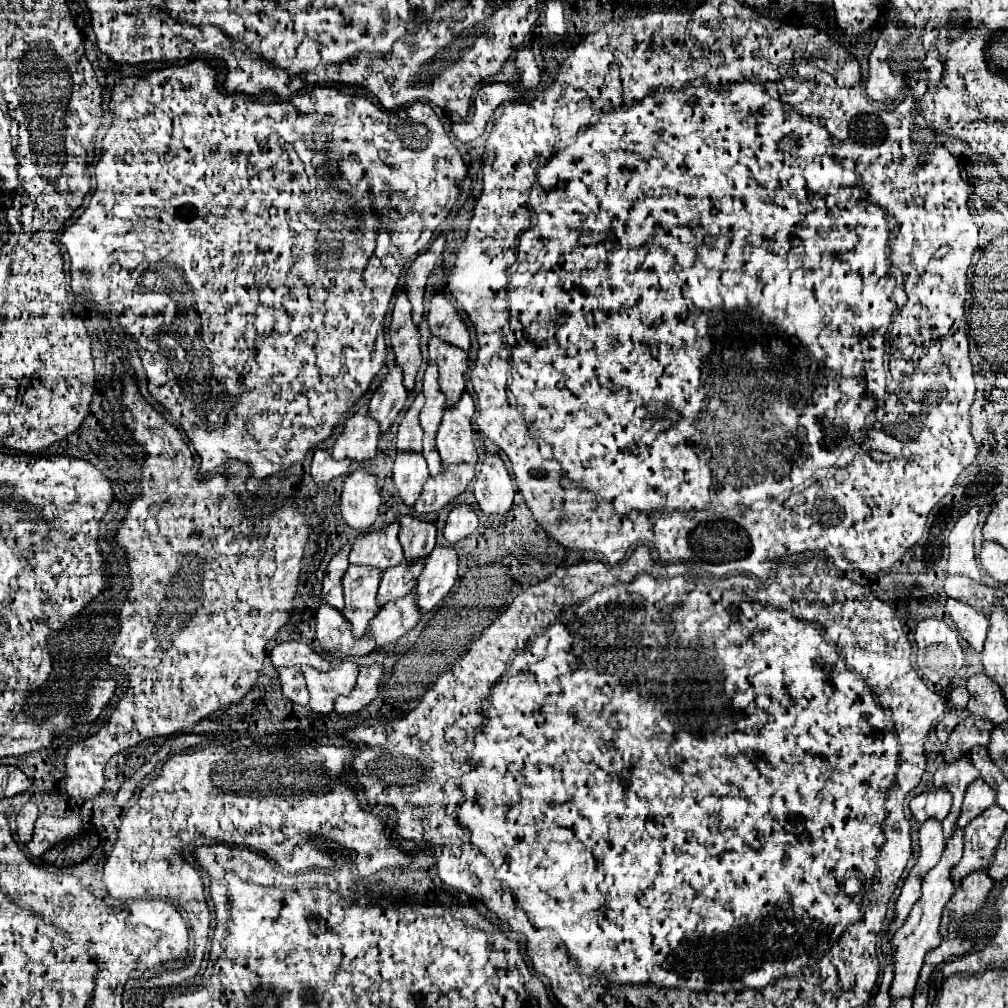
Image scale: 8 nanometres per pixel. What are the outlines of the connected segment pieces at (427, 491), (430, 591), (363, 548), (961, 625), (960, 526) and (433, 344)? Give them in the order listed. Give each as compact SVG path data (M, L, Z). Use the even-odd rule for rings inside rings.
M458 462L454 466L444 466L440 474L426 480L422 494L414 504L418 516L436 512L436 510L444 508L446 504L450 504L456 496L460 496L466 490L466 486L472 478L474 478L474 466L470 466L466 462Z
M436 546L424 560L424 570L418 578L418 606L422 612L432 610L454 586L458 570L458 552L450 546Z
M398 520L382 526L380 530L370 530L354 540L352 552L350 552L350 564L362 564L362 566L374 566L380 570L386 570L388 566L402 564L404 552L402 544L398 542Z
M954 598L946 600L946 610L952 616L952 620L958 626L960 636L976 650L982 652L982 644L986 640L988 632L988 616L980 610L974 610L970 604L958 602Z
M972 506L966 514L960 516L956 526L950 532L950 558L948 574L962 574L980 582L980 570L974 556L974 528L978 526L980 506Z
M430 336L428 340L430 358L440 368L440 388L446 396L446 404L452 406L462 396L466 386L466 372L470 368L470 356L466 350L458 350L458 346L450 346L448 342L440 342L440 338Z

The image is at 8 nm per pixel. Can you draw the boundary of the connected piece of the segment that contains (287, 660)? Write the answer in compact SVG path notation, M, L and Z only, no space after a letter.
M282 642L278 644L272 652L270 652L270 658L272 658L272 664L276 668L280 666L312 666L312 668L318 668L318 670L330 670L330 662L312 650L310 644L304 644L304 642Z

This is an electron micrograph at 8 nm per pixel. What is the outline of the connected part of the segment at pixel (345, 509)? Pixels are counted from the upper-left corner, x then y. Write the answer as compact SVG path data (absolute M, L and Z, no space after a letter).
M362 468L344 478L344 490L340 496L342 518L348 526L366 530L378 516L380 508L380 490L378 476Z

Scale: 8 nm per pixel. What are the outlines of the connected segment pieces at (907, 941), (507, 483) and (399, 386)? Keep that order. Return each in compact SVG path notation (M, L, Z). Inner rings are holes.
M956 826L954 834L950 836L950 842L946 842L946 846L944 846L942 860L922 880L922 896L920 896L920 900L914 904L914 908L912 908L908 920L904 922L904 926L890 940L890 956L894 958L894 982L890 984L890 998L892 1000L898 1000L902 996L912 996L914 994L914 988L916 988L918 974L920 974L920 968L922 968L926 952L940 944L942 908L946 906L946 902L954 894L954 882L950 878L950 870L962 858L962 846L964 846L962 828Z
M488 454L474 482L474 496L482 512L506 514L514 500L514 482L500 454Z
M394 364L386 380L374 390L370 404L368 404L368 410L372 418L380 422L382 432L386 432L394 424L406 398L408 398L408 390L404 388L404 382L402 382L402 368Z

